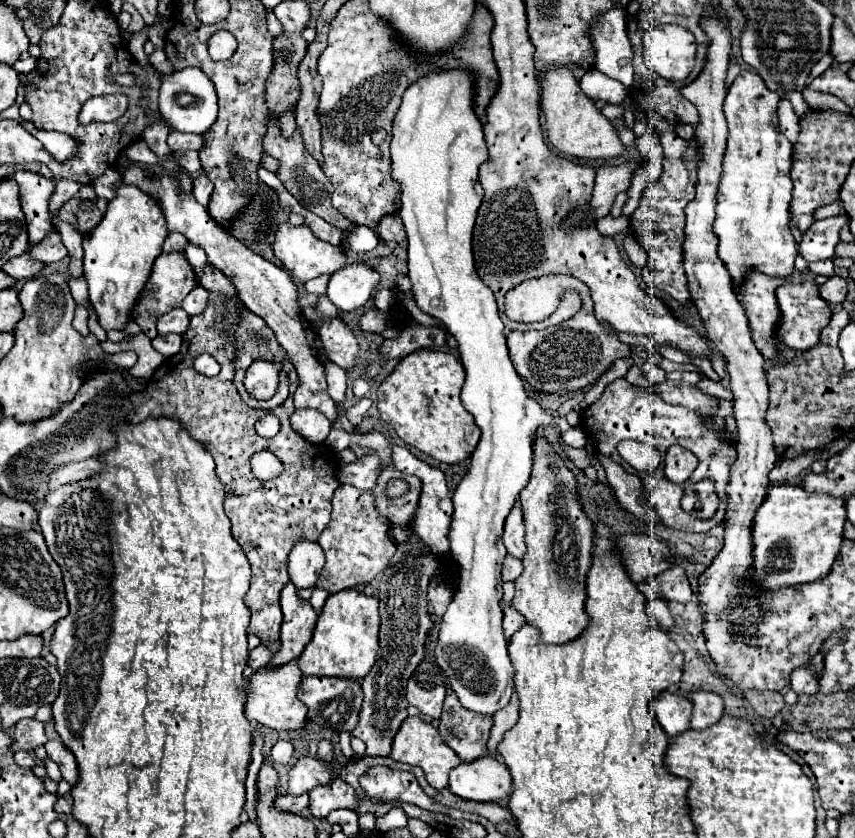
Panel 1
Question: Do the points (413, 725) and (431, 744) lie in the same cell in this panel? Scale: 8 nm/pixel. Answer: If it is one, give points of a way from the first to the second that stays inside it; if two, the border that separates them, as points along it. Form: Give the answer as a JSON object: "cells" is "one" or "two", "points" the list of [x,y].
{"cells":"one","points":[[417,739]]}

